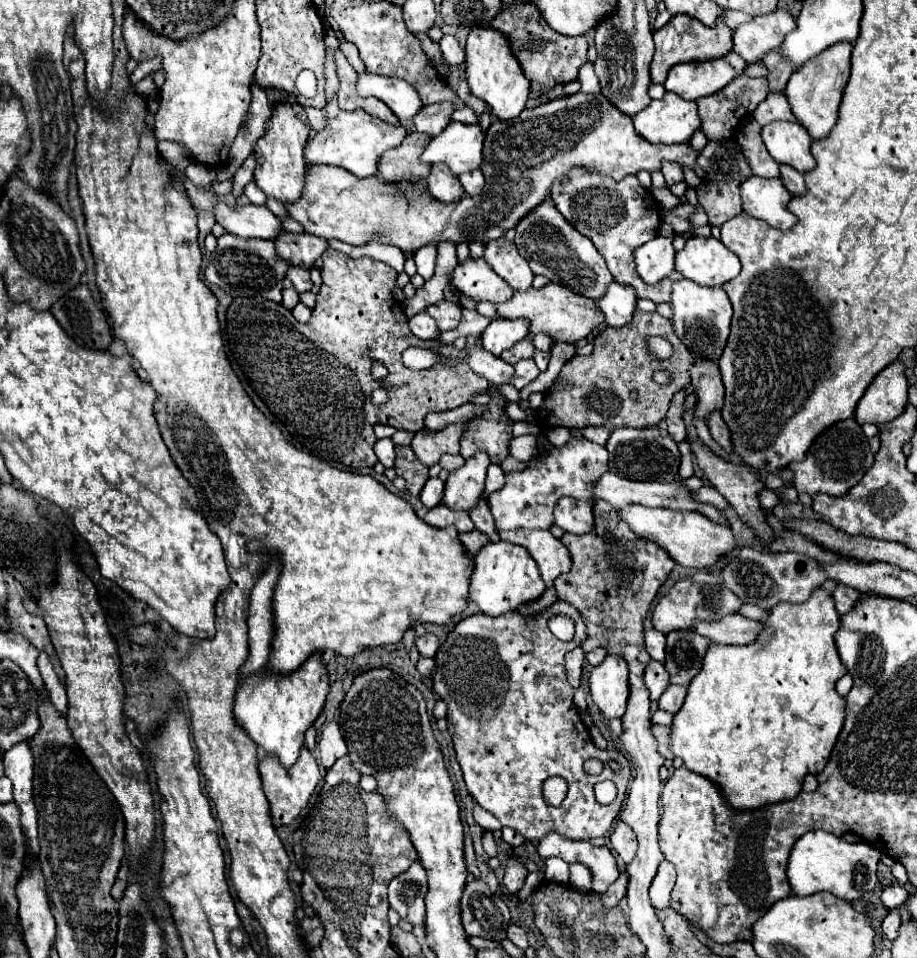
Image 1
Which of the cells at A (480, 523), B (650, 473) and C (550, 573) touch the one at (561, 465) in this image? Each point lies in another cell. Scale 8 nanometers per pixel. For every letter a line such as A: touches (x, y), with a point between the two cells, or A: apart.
A: touches (491, 514)
B: touches (608, 458)
C: touches (523, 527)

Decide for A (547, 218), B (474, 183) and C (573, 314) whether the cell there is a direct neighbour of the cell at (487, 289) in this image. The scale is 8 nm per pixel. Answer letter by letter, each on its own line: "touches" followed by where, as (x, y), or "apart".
A: apart
B: apart
C: touches (507, 299)

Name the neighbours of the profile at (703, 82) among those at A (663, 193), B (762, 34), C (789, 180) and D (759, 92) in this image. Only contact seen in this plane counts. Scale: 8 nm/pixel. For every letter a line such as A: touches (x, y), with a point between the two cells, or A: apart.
A: apart
B: touches (739, 55)
C: apart
D: touches (719, 90)

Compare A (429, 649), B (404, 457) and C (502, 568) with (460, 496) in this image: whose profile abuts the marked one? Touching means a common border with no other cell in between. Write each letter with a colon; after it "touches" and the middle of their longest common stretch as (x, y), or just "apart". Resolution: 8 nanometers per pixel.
A: apart
B: apart
C: apart

